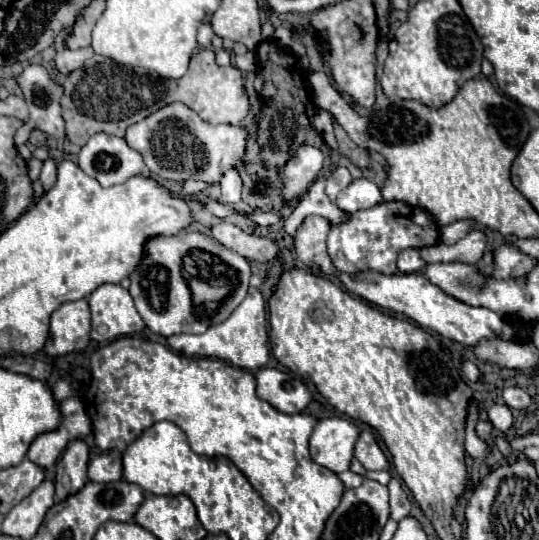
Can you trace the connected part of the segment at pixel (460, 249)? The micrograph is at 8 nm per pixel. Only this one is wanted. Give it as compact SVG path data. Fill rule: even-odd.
M481 230L469 232L463 240L453 246L437 244L421 250L421 256L427 264L431 262L479 262L487 252L487 236Z

